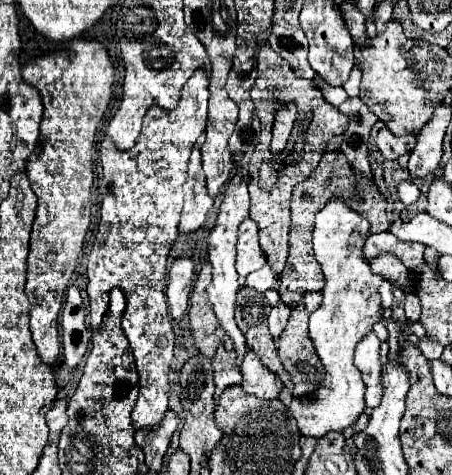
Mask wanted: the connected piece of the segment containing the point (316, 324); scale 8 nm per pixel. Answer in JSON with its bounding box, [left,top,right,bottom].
[291,197,383,437]

